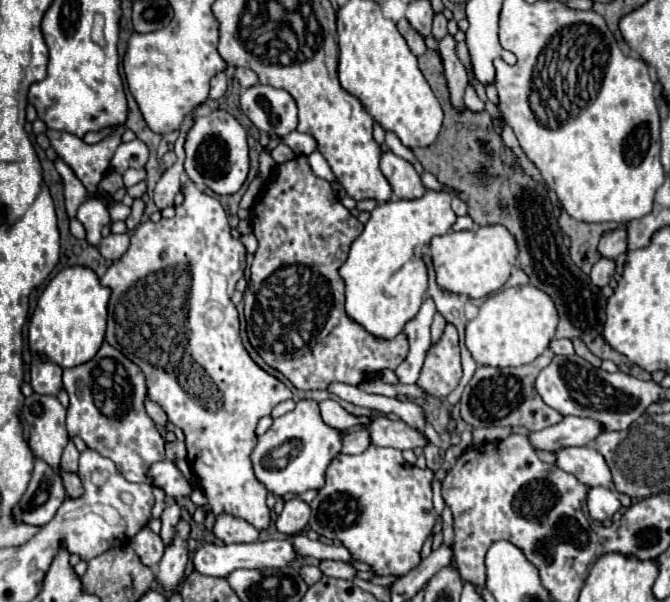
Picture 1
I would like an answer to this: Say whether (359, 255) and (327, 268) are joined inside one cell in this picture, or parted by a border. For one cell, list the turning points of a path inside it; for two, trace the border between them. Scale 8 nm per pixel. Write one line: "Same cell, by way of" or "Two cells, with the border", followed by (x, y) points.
Two cells, with the border (364, 224), (364, 230), (358, 238), (355, 238), (348, 258), (344, 266), (339, 270), (339, 274), (345, 283), (345, 310), (351, 318)

